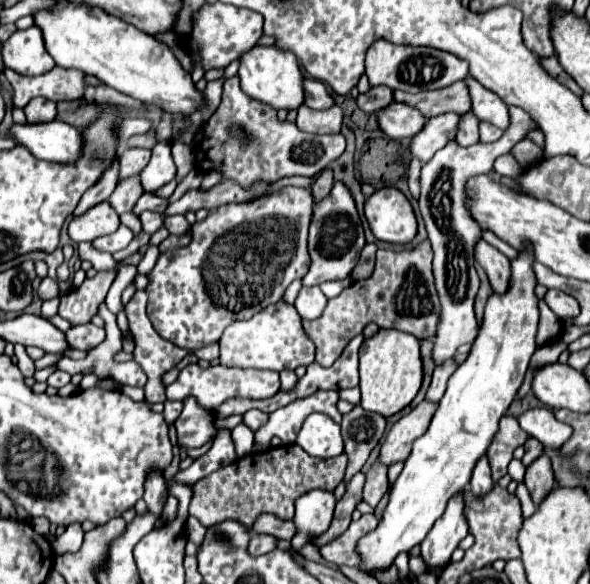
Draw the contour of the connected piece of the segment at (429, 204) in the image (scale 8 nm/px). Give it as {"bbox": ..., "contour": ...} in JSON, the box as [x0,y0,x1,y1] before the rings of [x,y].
{"bbox":[420,107,536,365],"contour":[[[520,107],[510,109],[510,127],[496,143],[476,143],[470,147],[458,145],[458,141],[448,141],[424,167],[420,175],[420,213],[426,223],[428,239],[434,249],[434,285],[440,299],[440,319],[434,337],[432,359],[436,365],[452,359],[456,349],[464,343],[472,343],[478,331],[478,321],[474,313],[474,299],[478,293],[478,275],[474,269],[474,245],[480,239],[480,227],[466,205],[466,185],[470,177],[488,175],[496,157],[510,153],[510,149],[526,137],[526,133],[536,127],[526,111]]]}

